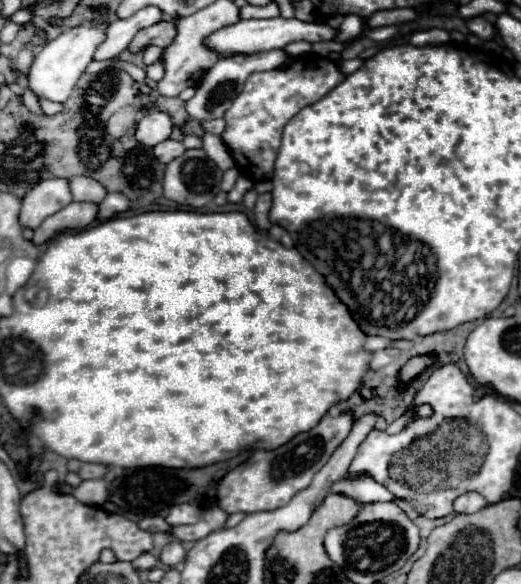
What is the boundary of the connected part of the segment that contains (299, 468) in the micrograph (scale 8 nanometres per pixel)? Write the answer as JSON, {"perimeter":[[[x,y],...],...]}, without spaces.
{"perimeter":[[[340,414],[336,418],[324,416],[318,426],[310,432],[294,436],[288,444],[280,446],[278,450],[256,450],[252,456],[230,470],[222,480],[216,484],[216,504],[226,514],[236,512],[262,512],[262,510],[276,510],[284,506],[296,492],[304,490],[314,474],[328,462],[332,452],[340,446],[340,442],[348,436],[354,420],[350,414]]]}

